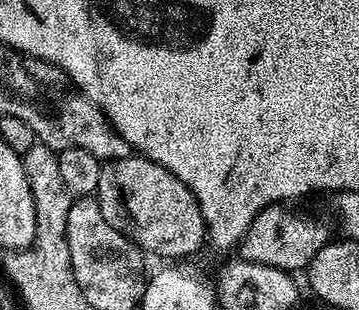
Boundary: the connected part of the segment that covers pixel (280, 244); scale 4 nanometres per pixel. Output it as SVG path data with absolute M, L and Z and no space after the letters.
M271 204L255 218L242 239L241 259L279 268L291 274L298 274L301 268L302 271L309 269L314 255L324 245L331 243L332 235L330 236L324 221L317 220L314 216L301 216L290 208L293 207Z

